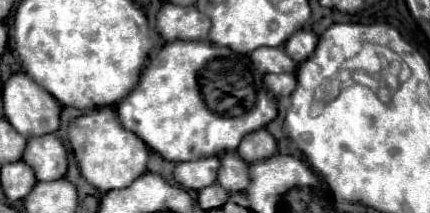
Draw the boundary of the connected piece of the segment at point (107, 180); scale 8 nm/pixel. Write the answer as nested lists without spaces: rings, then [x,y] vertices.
[[[102,107],[74,119],[68,129],[68,141],[74,149],[82,177],[88,183],[92,183],[100,193],[126,187],[136,177],[146,173],[146,163],[150,155],[148,145],[138,135],[134,135],[132,131],[126,131],[120,125],[118,115],[112,107]]]

